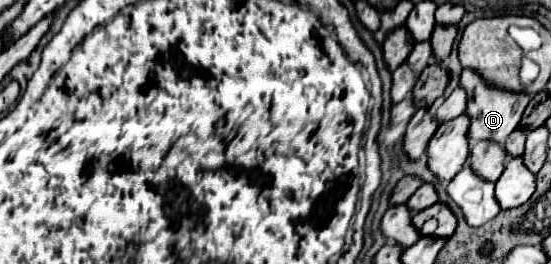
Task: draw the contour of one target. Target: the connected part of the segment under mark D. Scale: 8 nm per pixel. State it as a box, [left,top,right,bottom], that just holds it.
[459,69,529,143]

